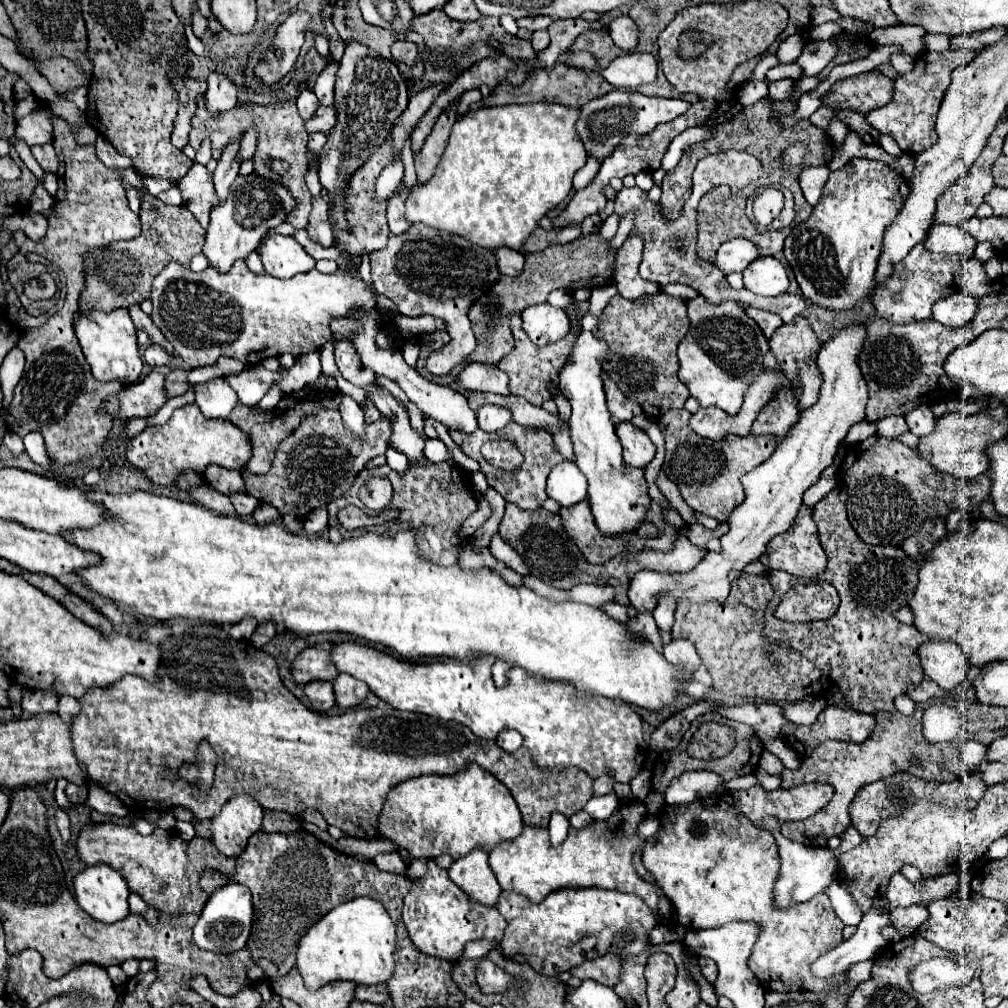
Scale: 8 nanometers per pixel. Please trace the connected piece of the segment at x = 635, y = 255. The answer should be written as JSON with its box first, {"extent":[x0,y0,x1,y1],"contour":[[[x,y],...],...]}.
{"extent":[611,236,659,300],"contour":[[[637,236],[627,238],[625,244],[617,250],[611,284],[627,300],[637,300],[641,296],[651,296],[659,292],[657,284],[649,284],[639,276],[641,256],[643,256],[643,244],[641,244],[641,238]]]}

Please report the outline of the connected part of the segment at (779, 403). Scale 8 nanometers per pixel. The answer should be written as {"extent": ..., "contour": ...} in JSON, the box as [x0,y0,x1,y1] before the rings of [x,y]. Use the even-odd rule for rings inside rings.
{"extent":[751,390,801,442],"contour":[[[781,390],[779,398],[773,400],[773,404],[769,404],[769,408],[761,412],[761,416],[757,416],[751,434],[769,434],[775,436],[779,442],[785,438],[789,428],[799,420],[799,416],[801,414],[793,404],[793,396],[789,396],[787,390]]]}

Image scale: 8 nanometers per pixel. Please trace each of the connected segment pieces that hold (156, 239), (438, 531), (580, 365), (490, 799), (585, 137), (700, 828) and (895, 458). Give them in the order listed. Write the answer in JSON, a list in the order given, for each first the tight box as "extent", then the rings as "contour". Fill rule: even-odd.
[{"extent":[79,192,205,312],"contour":[[[145,192],[141,212],[141,234],[133,240],[123,240],[123,242],[111,242],[101,250],[91,250],[85,254],[85,288],[81,290],[79,296],[79,310],[81,312],[113,312],[117,308],[131,308],[135,304],[141,304],[151,298],[151,282],[153,278],[169,264],[169,262],[179,262],[187,266],[195,254],[201,252],[203,242],[205,242],[205,228],[201,228],[195,220],[195,216],[185,208],[185,206],[167,206],[161,200],[153,198],[149,192]]]},{"extent":[375,462,477,566],"contour":[[[441,462],[441,464],[411,464],[407,472],[399,474],[391,470],[387,464],[375,468],[375,474],[387,476],[393,484],[393,500],[391,508],[399,510],[399,530],[421,530],[421,550],[423,556],[429,558],[433,564],[451,566],[457,560],[457,554],[469,540],[459,540],[457,530],[461,522],[477,510],[477,502],[469,492],[471,480],[455,462]]]},{"extent":[559,332,651,538],"contour":[[[583,332],[571,350],[571,364],[563,366],[559,372],[559,388],[573,408],[569,434],[573,440],[575,464],[581,468],[589,484],[587,500],[593,512],[593,520],[603,536],[617,538],[641,526],[651,506],[651,498],[647,492],[649,486],[645,480],[645,470],[627,466],[621,458],[621,442],[615,434],[615,424],[607,410],[601,382],[601,360],[605,356],[607,344],[595,338],[591,332]]]},{"extent":[379,764,523,860],"contour":[[[469,764],[467,768],[451,776],[429,774],[399,782],[395,784],[395,788],[389,790],[383,802],[383,810],[379,814],[379,834],[403,846],[413,858],[437,858],[441,854],[449,854],[453,856],[453,860],[457,860],[469,854],[475,846],[483,846],[489,852],[495,844],[517,838],[521,830],[523,820],[511,792],[493,774],[481,770],[479,764]]]},{"extent":[577,90,691,160],"contour":[[[613,90],[607,96],[595,98],[589,104],[581,108],[581,116],[577,122],[577,134],[581,136],[589,156],[603,160],[607,158],[619,144],[623,136],[629,134],[649,134],[655,130],[655,126],[663,122],[671,122],[677,116],[681,116],[691,104],[685,100],[671,100],[671,98],[649,98],[637,92],[619,92]]]},{"extent":[643,796,845,992],"contour":[[[719,796],[713,798],[701,798],[691,804],[679,804],[679,806],[665,806],[659,812],[659,836],[651,836],[645,840],[643,848],[643,866],[655,876],[655,882],[661,886],[665,896],[673,902],[677,920],[683,926],[693,924],[693,928],[717,928],[733,920],[753,920],[761,924],[761,936],[753,948],[753,954],[749,958],[751,972],[759,978],[759,982],[767,990],[775,992],[797,992],[797,990],[815,990],[823,992],[841,980],[845,980],[845,974],[835,976],[833,980],[813,980],[809,968],[813,960],[829,948],[843,942],[843,922],[833,912],[833,906],[825,894],[817,894],[815,898],[807,900],[805,904],[795,904],[787,910],[773,908],[773,884],[777,882],[779,872],[779,856],[775,838],[749,824],[737,808],[727,806],[725,800]],[[665,838],[673,838],[669,844],[663,844]]]},{"extent":[841,436,989,546],"contour":[[[871,436],[859,444],[847,448],[847,456],[841,464],[841,478],[847,486],[847,516],[851,526],[855,528],[857,536],[875,546],[901,546],[905,538],[913,536],[919,530],[919,524],[927,518],[947,518],[955,508],[967,508],[973,500],[987,500],[989,498],[989,478],[981,474],[975,480],[957,480],[929,468],[927,460],[921,460],[909,446],[889,440],[883,436]]]}]

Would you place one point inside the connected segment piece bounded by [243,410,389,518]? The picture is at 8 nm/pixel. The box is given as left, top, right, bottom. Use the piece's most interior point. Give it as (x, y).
(318, 462)

